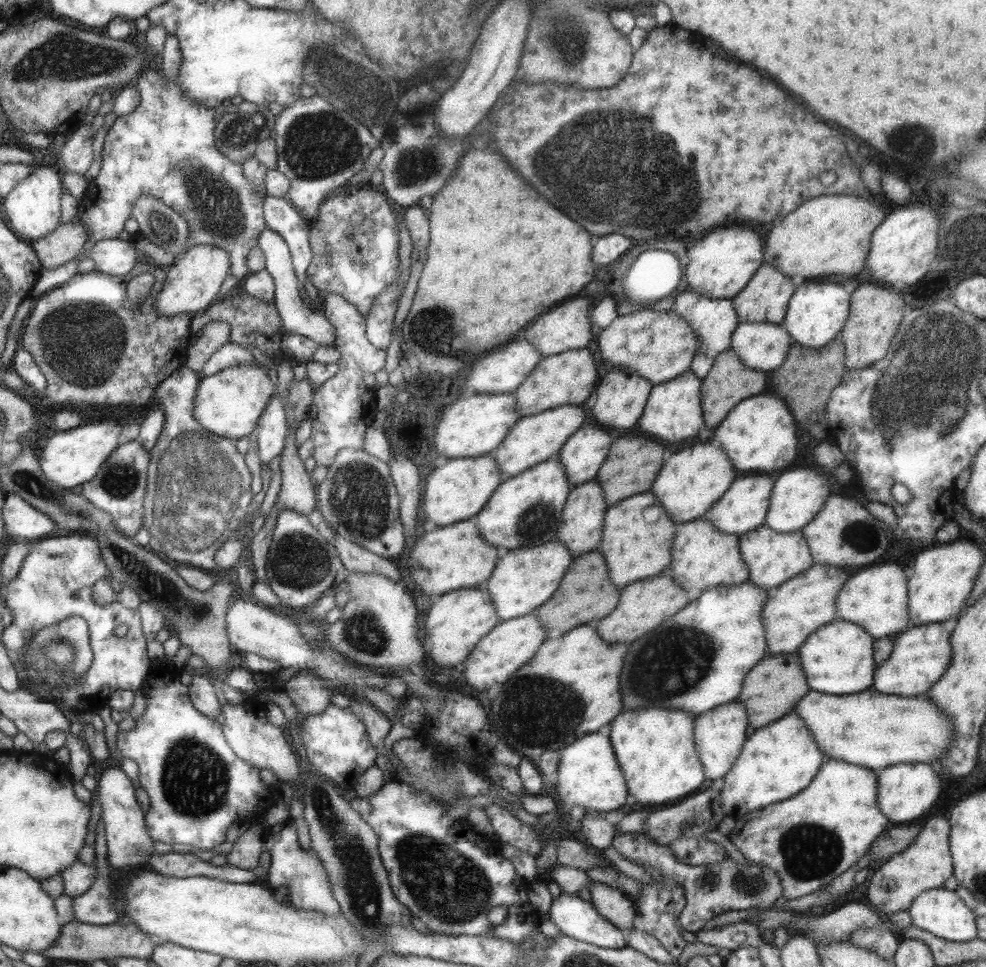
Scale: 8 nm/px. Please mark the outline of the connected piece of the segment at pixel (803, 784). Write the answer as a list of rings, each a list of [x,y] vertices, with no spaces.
[[[793,711],[755,729],[742,745],[742,753],[732,769],[724,775],[720,796],[725,816],[743,815],[796,796],[812,782],[826,759],[808,726]]]

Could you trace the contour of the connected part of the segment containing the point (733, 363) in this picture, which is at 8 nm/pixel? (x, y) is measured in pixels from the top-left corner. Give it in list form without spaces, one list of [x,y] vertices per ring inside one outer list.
[[[731,348],[718,354],[714,366],[706,378],[703,378],[702,383],[702,408],[705,424],[716,428],[738,402],[760,394],[766,388],[766,382],[768,382],[768,376],[764,372],[748,368]]]

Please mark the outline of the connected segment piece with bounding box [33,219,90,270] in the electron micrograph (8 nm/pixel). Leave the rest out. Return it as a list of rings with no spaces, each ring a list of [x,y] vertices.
[[[72,220],[61,223],[58,229],[33,242],[42,270],[53,269],[74,260],[84,250],[90,233],[84,224]]]

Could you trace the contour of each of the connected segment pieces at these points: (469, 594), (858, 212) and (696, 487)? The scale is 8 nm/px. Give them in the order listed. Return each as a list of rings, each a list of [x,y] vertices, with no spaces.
[[[460,588],[443,594],[428,610],[426,630],[426,652],[436,666],[460,666],[466,664],[474,647],[500,623],[496,606],[490,600],[488,588]]]
[[[825,194],[820,198],[808,200],[798,210],[788,214],[778,226],[773,226],[766,238],[766,250],[764,250],[764,262],[777,266],[786,276],[804,276],[806,280],[833,279],[836,275],[848,274],[854,276],[862,272],[866,267],[870,247],[872,246],[872,233],[884,220],[891,208],[884,208],[884,197],[879,197],[874,202],[856,196],[854,194]]]
[[[694,444],[692,448],[684,448],[666,457],[650,492],[674,523],[690,523],[697,519],[706,521],[709,511],[726,490],[729,490],[736,476],[738,474],[732,461],[718,444]]]

